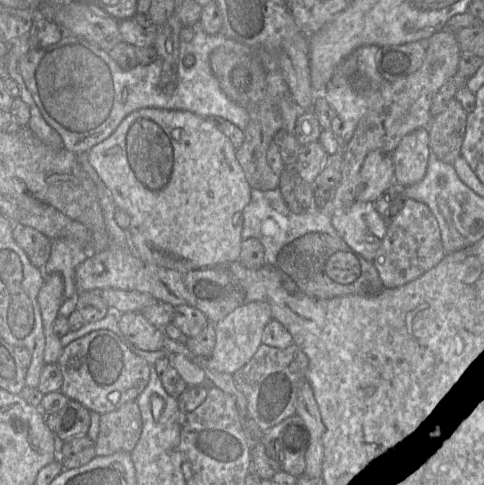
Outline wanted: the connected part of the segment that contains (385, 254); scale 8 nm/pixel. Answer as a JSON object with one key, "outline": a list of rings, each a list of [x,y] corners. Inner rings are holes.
{"outline":[[[405,199],[399,212],[388,219],[386,234],[372,263],[384,287],[396,288],[436,266],[445,254],[438,222],[429,207],[414,199]]]}

